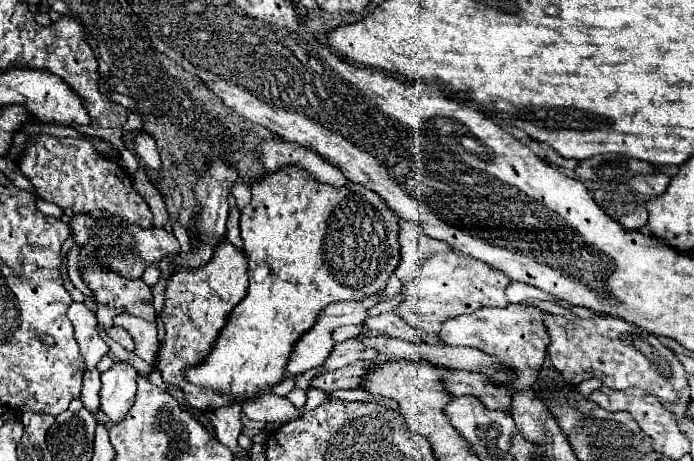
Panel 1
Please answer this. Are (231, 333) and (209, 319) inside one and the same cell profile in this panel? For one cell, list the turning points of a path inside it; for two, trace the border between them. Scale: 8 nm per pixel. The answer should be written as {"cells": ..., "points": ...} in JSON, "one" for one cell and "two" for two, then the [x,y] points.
{"cells":"two","points":[[186,369],[201,363],[212,351],[214,342],[219,336],[221,329],[225,326],[229,313],[247,294],[248,279]]}

